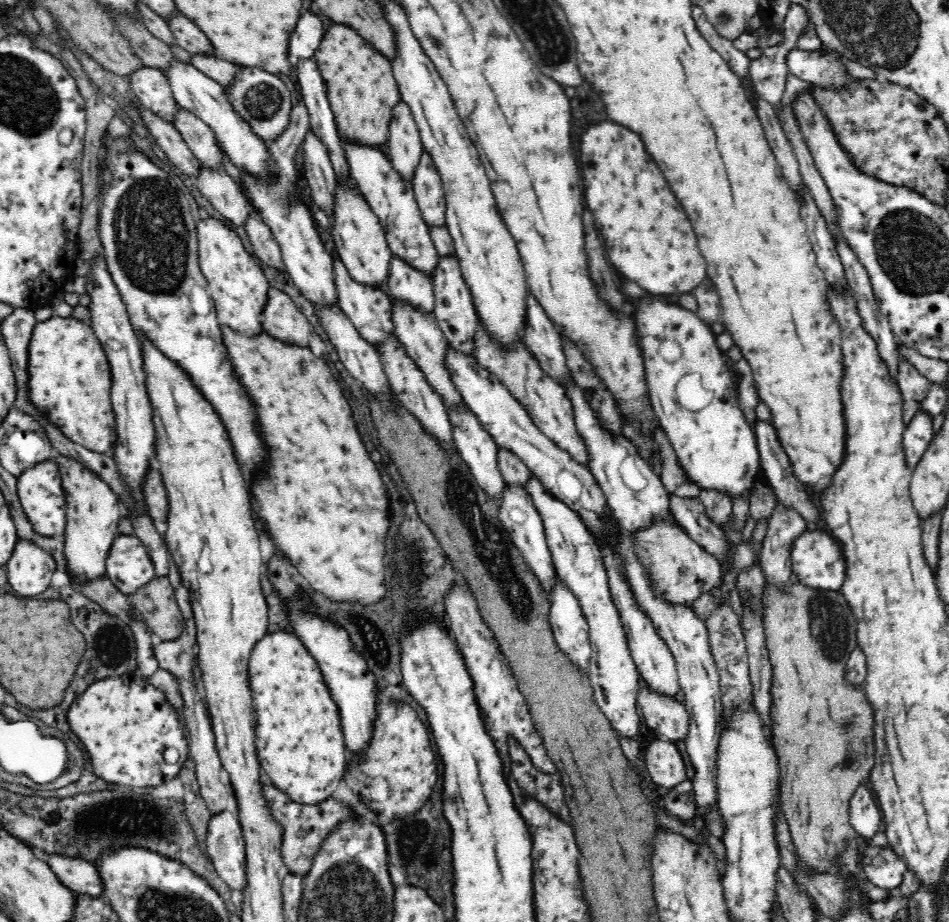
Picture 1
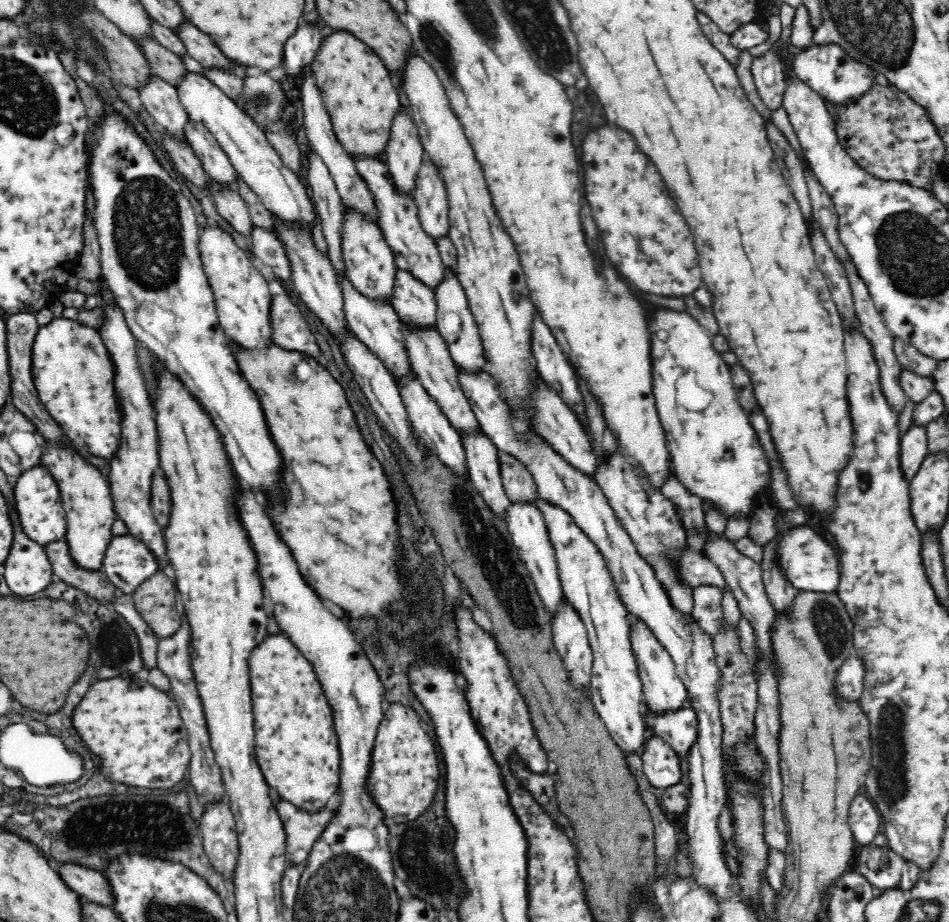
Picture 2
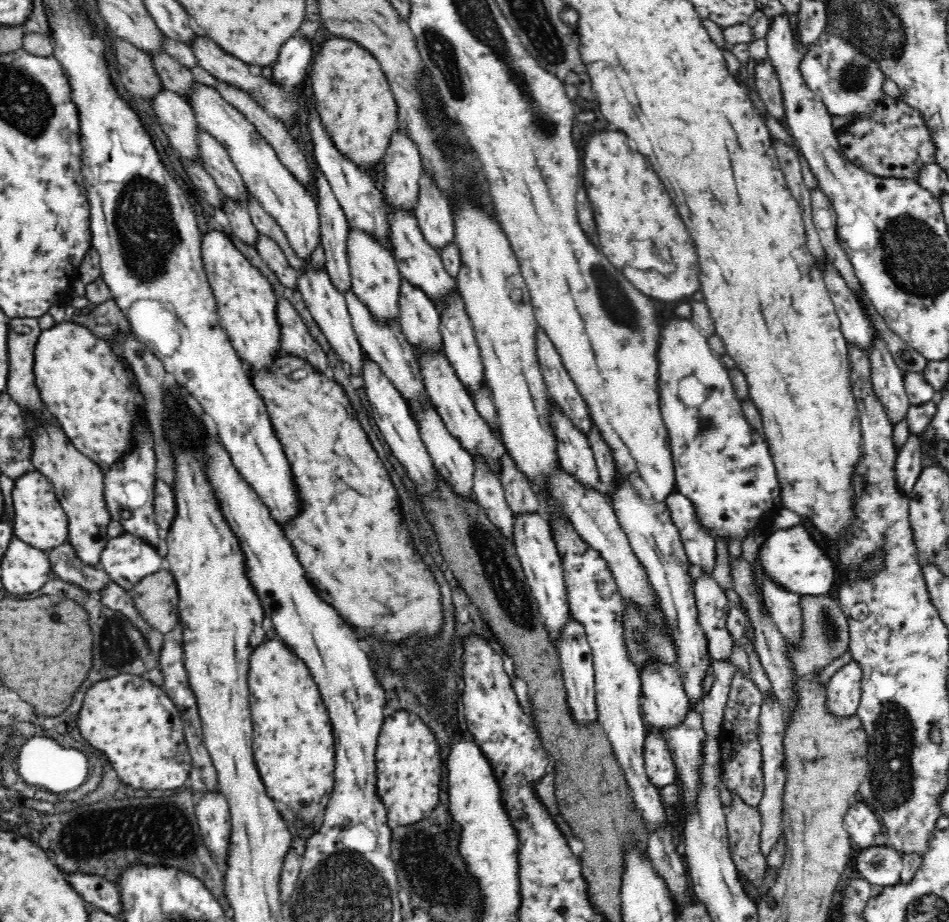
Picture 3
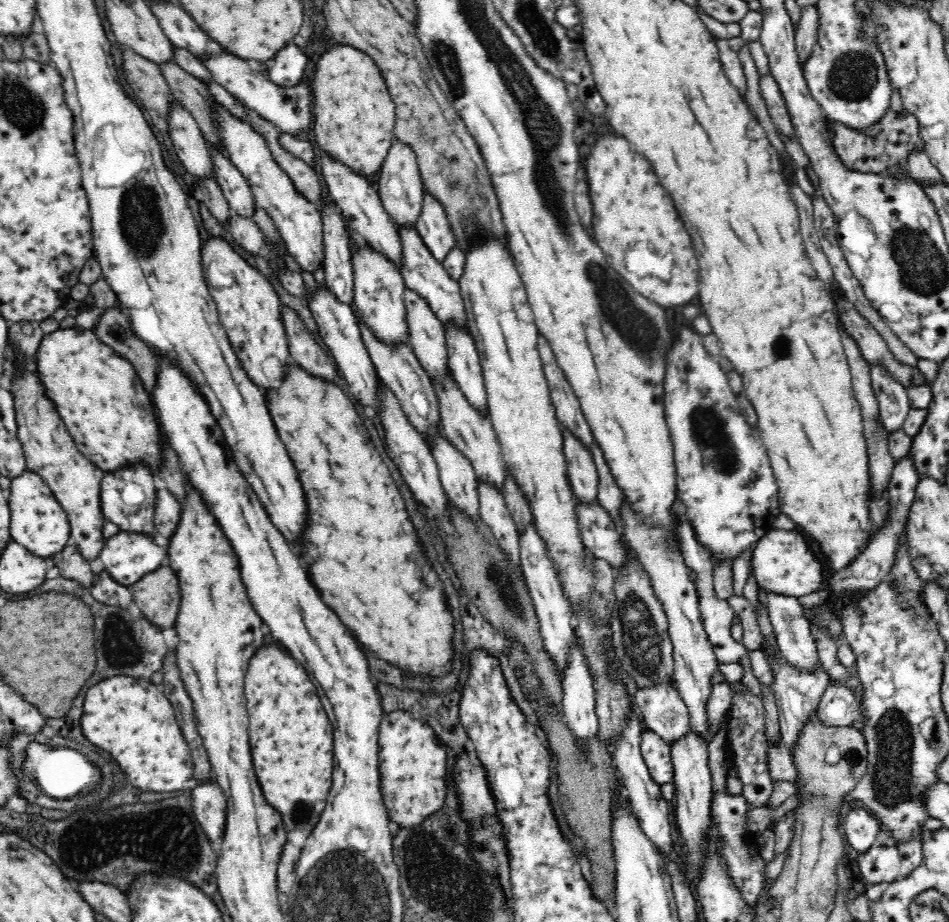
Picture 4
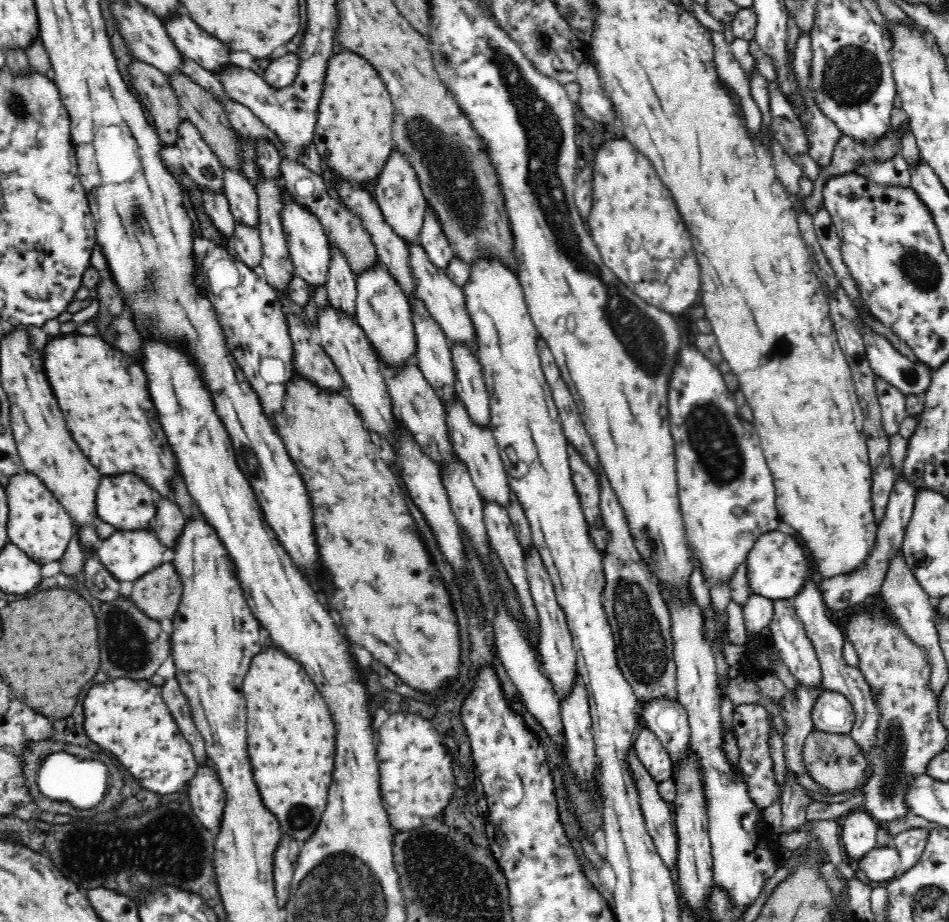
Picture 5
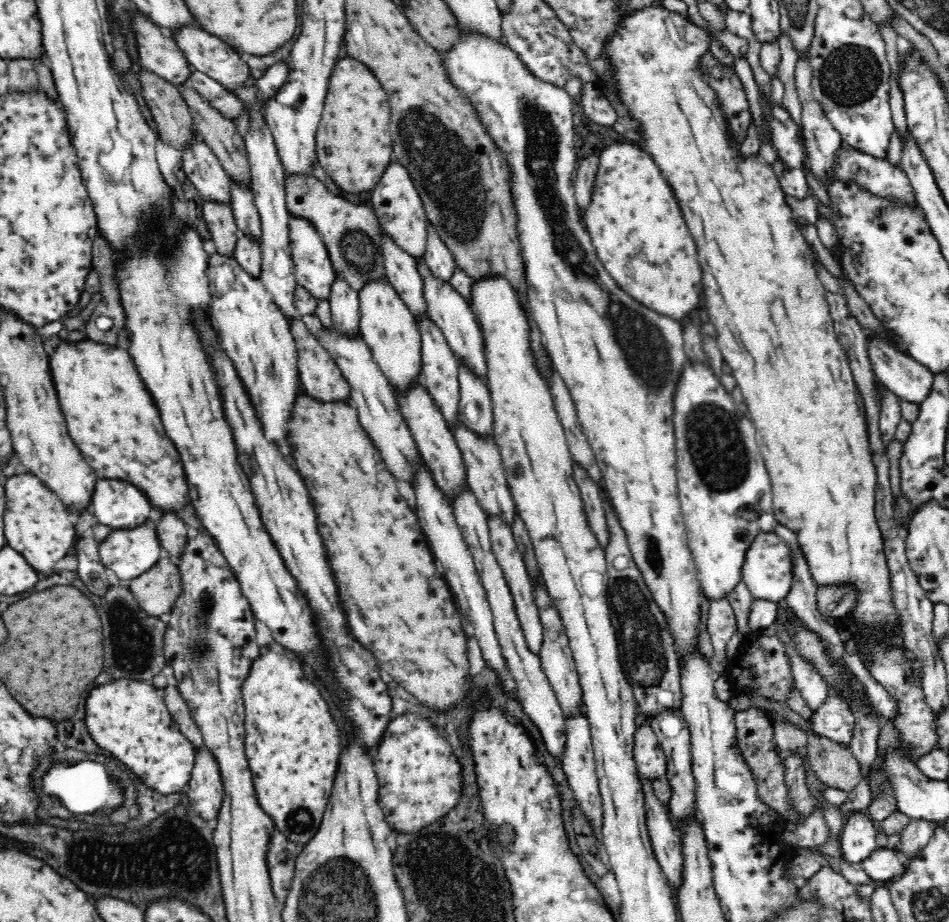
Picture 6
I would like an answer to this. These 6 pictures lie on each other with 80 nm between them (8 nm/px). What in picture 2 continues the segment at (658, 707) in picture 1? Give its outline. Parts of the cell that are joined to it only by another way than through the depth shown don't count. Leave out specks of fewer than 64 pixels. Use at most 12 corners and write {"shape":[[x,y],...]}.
{"shape":[[644,704],[649,733],[686,760],[696,738],[696,713],[657,712]]}

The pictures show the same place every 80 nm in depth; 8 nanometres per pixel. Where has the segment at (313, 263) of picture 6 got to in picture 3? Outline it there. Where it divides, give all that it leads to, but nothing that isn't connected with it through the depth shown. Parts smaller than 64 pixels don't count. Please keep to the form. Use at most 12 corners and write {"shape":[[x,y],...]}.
{"shape":[[216,88],[185,94],[296,256],[321,244],[318,204]]}

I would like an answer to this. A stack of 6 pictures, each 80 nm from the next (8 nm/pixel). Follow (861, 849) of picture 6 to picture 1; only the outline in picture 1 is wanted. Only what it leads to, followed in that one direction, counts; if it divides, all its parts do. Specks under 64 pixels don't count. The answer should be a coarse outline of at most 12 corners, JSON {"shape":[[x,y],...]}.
{"shape":[[860,783],[849,800],[853,831],[868,841],[882,830],[876,795]]}

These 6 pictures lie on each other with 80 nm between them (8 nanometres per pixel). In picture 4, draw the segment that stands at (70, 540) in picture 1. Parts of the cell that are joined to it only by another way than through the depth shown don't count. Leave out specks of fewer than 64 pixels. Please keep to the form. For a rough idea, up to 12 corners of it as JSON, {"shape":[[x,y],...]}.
{"shape":[[18,362],[14,397],[27,470],[69,518],[97,566],[105,473],[69,436],[34,374]]}

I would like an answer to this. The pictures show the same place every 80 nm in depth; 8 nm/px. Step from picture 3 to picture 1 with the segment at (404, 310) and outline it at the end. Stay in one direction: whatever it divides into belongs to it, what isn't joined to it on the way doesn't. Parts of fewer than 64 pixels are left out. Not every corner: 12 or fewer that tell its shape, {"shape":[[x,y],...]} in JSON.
{"shape":[[392,253],[388,288],[420,311],[435,303],[431,278]]}

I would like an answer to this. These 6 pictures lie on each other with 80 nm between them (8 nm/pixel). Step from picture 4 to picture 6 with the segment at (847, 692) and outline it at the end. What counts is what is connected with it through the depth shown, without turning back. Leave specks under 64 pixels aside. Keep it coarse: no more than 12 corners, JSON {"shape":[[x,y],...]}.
{"shape":[[830,692],[808,721],[816,735],[850,744],[855,717]]}

